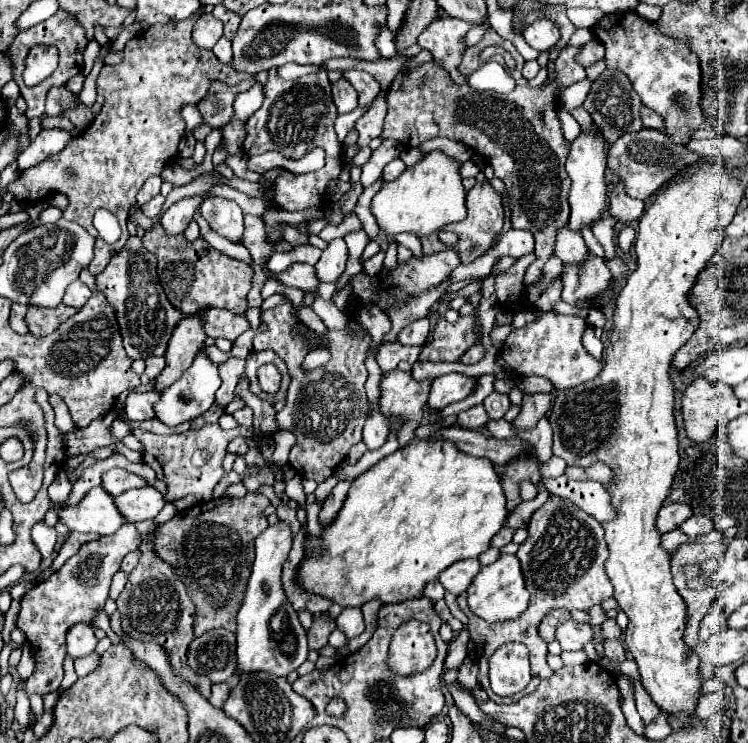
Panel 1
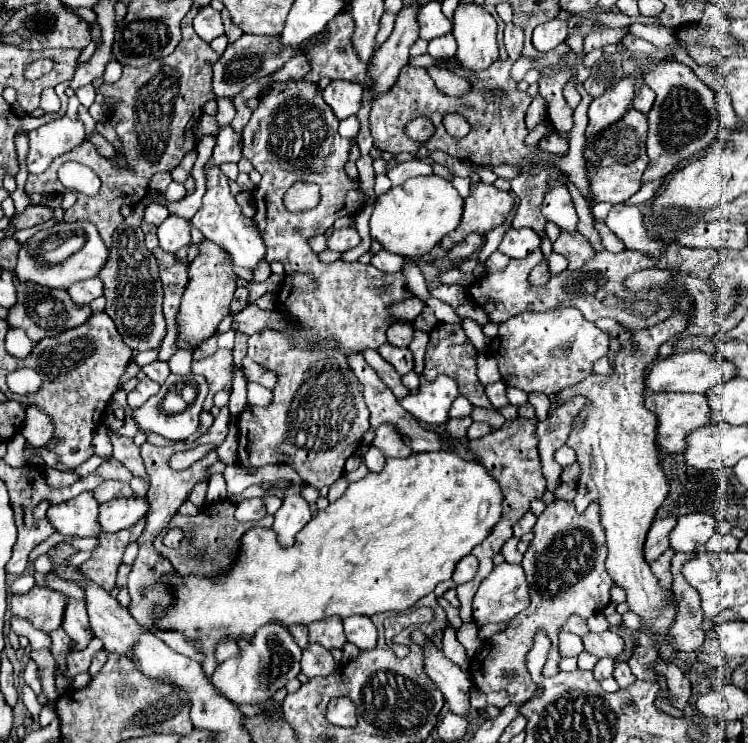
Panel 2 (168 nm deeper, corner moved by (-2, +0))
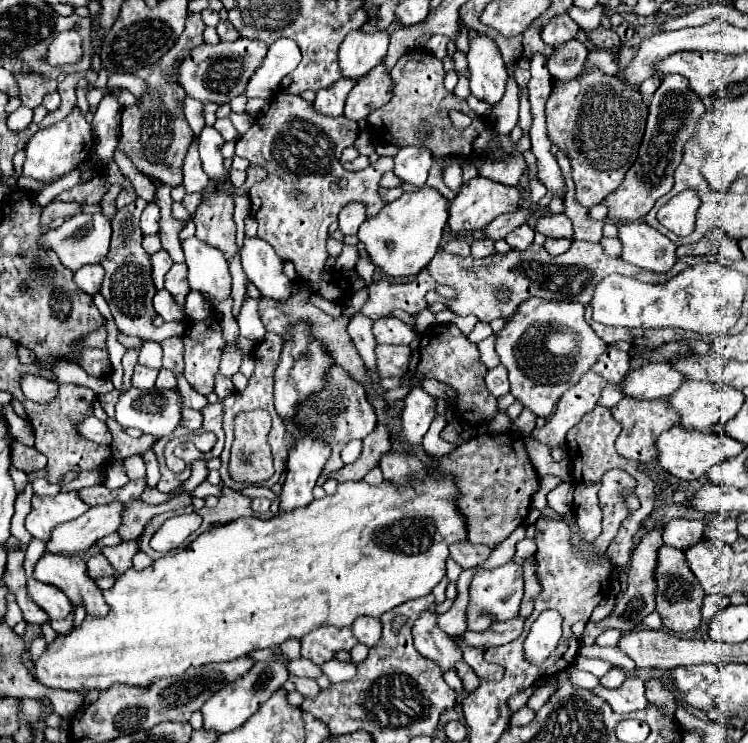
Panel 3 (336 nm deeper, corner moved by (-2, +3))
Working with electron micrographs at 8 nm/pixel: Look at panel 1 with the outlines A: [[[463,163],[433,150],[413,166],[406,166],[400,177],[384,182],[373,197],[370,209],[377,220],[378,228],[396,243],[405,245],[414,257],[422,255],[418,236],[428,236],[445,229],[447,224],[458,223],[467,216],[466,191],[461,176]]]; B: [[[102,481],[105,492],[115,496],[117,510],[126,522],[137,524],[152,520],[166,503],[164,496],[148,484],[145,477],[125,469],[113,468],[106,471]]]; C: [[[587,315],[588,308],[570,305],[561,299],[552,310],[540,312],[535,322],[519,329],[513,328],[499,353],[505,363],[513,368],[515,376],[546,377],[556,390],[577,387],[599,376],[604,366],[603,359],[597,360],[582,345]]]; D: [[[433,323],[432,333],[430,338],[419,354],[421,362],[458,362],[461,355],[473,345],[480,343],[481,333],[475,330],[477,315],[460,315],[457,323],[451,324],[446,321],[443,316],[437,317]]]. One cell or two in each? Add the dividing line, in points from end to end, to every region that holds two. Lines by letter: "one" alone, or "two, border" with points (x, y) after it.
A: two, border (417, 236), (409, 231), (401, 231), (390, 237)
B: two, border (147, 484), (128, 488), (115, 497)
C: two, border (552, 311), (560, 314), (573, 314), (584, 319)
D: one

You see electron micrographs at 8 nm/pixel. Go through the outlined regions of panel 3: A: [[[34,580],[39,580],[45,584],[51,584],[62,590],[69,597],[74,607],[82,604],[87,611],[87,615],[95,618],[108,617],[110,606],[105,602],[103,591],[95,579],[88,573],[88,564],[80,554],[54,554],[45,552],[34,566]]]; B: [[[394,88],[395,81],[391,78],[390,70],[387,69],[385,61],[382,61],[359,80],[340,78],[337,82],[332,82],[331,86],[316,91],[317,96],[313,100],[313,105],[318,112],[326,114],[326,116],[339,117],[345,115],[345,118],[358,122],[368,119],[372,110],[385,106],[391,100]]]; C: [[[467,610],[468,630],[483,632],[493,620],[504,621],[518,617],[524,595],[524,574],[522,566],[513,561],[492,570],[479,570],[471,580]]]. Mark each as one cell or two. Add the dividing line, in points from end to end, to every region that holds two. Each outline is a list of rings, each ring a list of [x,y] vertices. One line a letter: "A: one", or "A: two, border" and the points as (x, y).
A: one
B: two, border (356, 81), (344, 102), (343, 114)
C: one

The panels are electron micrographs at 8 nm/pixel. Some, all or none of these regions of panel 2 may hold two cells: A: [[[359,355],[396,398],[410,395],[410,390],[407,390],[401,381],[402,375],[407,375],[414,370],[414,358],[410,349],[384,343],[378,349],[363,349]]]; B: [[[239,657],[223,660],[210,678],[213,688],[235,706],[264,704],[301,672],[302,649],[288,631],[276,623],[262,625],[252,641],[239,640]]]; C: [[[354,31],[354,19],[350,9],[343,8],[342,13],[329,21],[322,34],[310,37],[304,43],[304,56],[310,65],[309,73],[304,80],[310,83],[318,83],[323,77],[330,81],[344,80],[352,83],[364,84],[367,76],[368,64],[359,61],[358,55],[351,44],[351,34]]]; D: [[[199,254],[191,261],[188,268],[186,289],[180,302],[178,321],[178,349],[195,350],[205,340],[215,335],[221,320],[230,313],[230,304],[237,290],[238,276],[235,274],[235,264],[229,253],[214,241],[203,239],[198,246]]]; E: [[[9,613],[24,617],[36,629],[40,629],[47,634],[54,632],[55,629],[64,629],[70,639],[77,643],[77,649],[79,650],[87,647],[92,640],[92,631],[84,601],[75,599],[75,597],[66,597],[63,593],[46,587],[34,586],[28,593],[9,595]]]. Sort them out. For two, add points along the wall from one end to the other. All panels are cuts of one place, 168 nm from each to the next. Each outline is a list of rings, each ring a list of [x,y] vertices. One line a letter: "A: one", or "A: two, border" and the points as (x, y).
A: two, border (377, 349), (378, 354), (400, 376)
B: one
C: one
D: one
E: two, border (66, 597), (65, 607), (62, 610), (61, 627)

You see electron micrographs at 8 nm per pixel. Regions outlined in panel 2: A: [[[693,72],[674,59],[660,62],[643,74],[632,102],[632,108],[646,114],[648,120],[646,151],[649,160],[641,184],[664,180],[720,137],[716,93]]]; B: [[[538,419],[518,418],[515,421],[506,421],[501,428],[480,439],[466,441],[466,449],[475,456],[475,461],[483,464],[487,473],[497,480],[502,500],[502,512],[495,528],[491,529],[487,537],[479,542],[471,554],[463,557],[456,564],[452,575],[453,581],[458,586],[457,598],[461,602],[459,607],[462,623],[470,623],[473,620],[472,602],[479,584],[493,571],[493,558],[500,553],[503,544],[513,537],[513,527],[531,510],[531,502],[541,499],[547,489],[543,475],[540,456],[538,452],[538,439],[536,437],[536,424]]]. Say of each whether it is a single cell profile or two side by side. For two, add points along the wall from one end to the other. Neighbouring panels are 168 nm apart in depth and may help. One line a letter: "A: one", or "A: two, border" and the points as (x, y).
A: two, border (642, 83), (646, 84), (655, 93), (655, 101), (646, 114)
B: two, border (471, 554), (478, 561), (477, 570), (469, 580), (462, 582), (458, 586)

